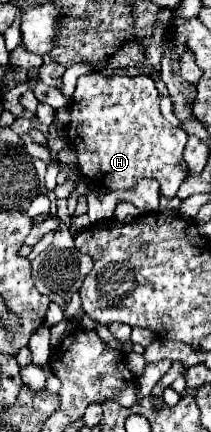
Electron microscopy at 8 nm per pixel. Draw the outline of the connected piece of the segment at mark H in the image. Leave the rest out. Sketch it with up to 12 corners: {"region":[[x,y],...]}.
{"region":[[78,77],[66,133],[88,181],[174,197],[188,135],[150,77]]}

